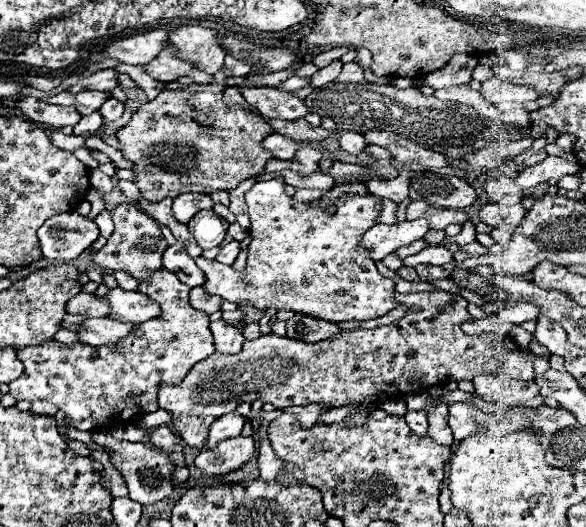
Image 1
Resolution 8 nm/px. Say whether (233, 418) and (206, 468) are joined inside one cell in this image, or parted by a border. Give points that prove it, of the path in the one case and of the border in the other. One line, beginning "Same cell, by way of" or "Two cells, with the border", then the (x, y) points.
Two cells, with the border (203, 450), (214, 448), (216, 445), (219, 445), (222, 441), (225, 441), (226, 439), (232, 437), (239, 437), (241, 435)

